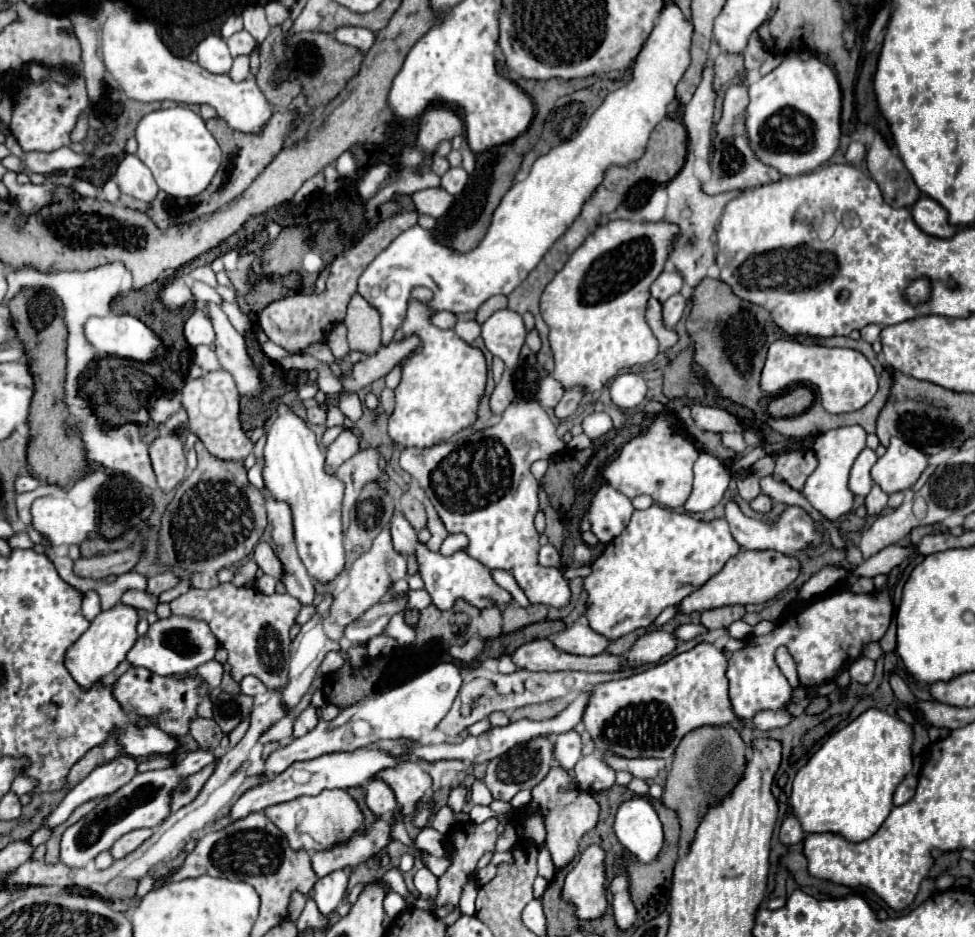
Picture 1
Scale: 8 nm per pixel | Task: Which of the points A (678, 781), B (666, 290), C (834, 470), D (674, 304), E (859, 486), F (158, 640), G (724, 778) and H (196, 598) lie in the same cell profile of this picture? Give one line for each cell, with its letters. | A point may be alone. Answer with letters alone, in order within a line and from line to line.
A G
B
C
D
E
F
H

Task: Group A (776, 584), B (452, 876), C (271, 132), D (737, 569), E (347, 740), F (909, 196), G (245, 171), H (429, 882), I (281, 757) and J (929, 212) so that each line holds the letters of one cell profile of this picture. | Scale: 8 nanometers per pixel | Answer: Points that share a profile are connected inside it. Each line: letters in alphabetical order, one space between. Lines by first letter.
A D
B
C G
E I
F
H
J

